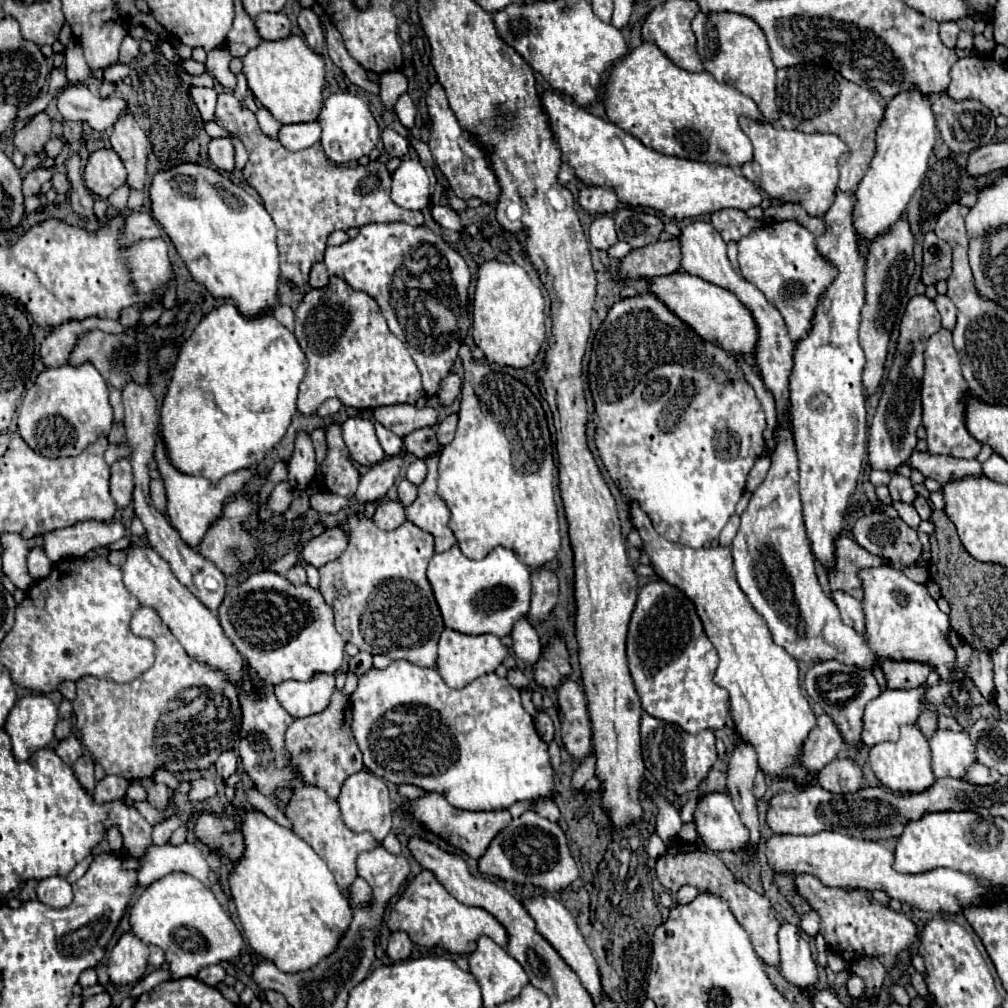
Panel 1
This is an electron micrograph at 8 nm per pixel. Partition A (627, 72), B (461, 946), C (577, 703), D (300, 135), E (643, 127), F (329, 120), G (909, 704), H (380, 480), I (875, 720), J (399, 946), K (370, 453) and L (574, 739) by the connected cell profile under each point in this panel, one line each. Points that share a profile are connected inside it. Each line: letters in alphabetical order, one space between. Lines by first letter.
A E
B
C L
D
F
G I
H
J
K

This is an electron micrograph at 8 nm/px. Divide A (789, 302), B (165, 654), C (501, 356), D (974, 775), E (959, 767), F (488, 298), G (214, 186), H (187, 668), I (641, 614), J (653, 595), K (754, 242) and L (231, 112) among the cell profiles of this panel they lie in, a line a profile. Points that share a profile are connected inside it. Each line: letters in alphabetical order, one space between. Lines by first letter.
A K
B H
C F
D
E
G
I J
L

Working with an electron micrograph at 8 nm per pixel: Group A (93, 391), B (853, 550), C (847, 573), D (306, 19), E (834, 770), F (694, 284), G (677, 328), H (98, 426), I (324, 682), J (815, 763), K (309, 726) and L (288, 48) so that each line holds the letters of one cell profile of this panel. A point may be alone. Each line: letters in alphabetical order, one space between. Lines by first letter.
A H
B C
D
E
F
G
I
J
K
L

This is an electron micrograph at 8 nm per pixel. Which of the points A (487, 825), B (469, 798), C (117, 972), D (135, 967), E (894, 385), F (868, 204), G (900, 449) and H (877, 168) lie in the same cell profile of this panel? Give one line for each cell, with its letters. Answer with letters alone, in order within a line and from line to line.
A
B
C D
E G
F H

